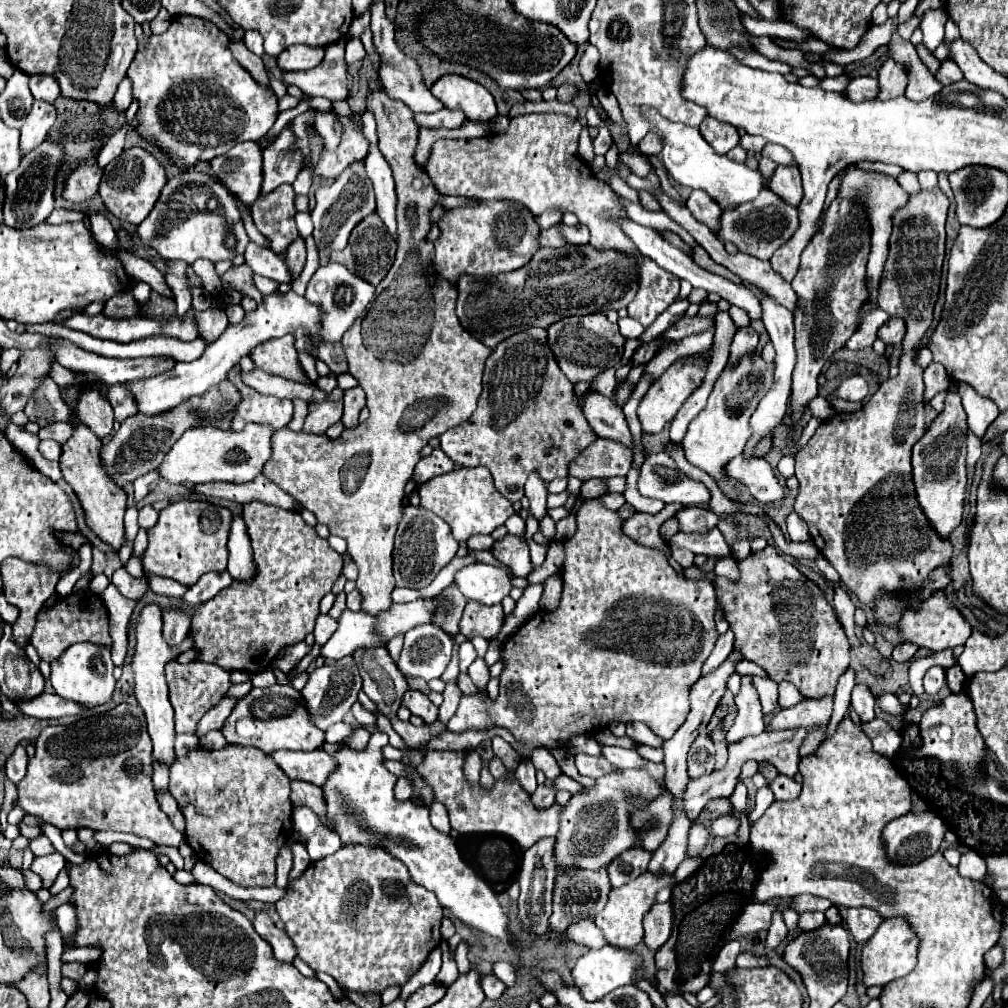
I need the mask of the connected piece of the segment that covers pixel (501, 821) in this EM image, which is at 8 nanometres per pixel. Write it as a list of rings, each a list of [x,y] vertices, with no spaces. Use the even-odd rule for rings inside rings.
[[[431,751],[423,758],[423,766],[415,768],[417,774],[423,778],[423,782],[433,790],[433,800],[441,802],[447,808],[449,822],[451,822],[451,828],[455,832],[459,832],[459,834],[503,834],[503,836],[513,838],[517,844],[521,844],[523,850],[531,848],[541,838],[557,834],[557,830],[559,830],[559,814],[561,814],[559,804],[553,804],[549,810],[537,810],[531,804],[529,794],[517,782],[513,770],[509,770],[505,780],[495,780],[491,790],[483,788],[481,784],[469,784],[465,780],[465,774],[463,774],[465,758],[466,753],[464,751]]]

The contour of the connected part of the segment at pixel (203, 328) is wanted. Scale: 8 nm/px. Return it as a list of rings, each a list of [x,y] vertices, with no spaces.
[[[209,308],[205,312],[197,312],[193,310],[193,316],[197,320],[197,330],[199,330],[199,338],[205,338],[205,344],[215,342],[215,338],[219,338],[219,334],[225,330],[225,326],[229,324],[227,314],[219,312],[215,308]]]

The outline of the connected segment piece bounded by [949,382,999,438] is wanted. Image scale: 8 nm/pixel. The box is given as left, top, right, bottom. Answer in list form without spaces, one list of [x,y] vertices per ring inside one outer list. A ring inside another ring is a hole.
[[[951,384],[949,390],[959,390],[961,398],[963,398],[963,408],[967,412],[967,420],[969,420],[969,428],[973,430],[975,436],[983,436],[985,430],[989,428],[989,424],[999,416],[999,408],[995,406],[993,400],[979,396],[971,386],[967,384]]]

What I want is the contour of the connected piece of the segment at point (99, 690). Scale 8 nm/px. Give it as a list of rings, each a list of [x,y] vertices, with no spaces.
[[[91,642],[73,644],[59,660],[51,662],[51,684],[57,696],[77,702],[85,708],[97,708],[101,704],[107,704],[113,698],[113,692],[115,692],[113,668],[115,666],[107,648],[95,646]]]

